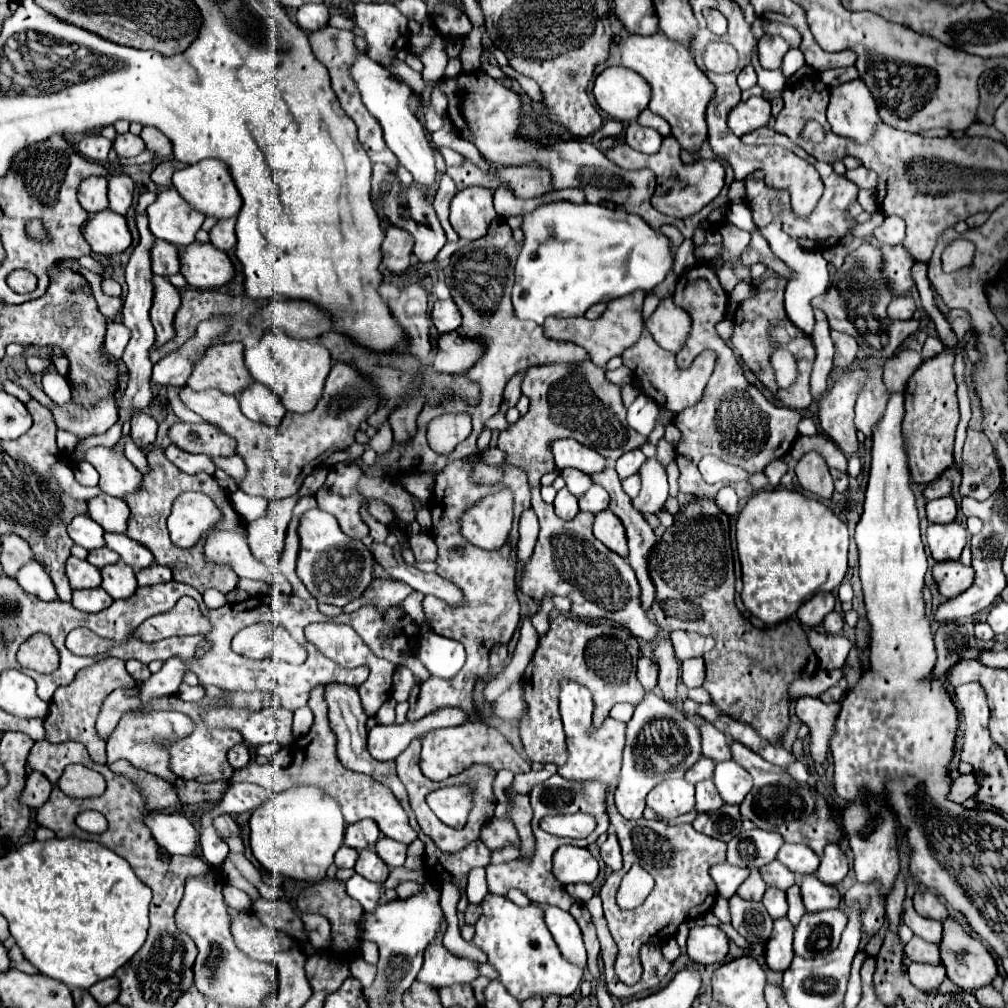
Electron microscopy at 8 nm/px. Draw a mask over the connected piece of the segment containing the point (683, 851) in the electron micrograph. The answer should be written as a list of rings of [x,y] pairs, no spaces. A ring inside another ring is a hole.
[[[613,791],[607,797],[607,803],[611,825],[617,829],[619,845],[623,851],[623,869],[613,871],[607,877],[599,895],[603,899],[605,919],[609,919],[609,931],[619,947],[615,959],[615,973],[625,985],[635,985],[641,977],[641,961],[639,961],[641,947],[647,943],[667,943],[671,937],[675,937],[677,927],[681,923],[701,917],[715,905],[717,895],[715,895],[715,883],[709,877],[709,867],[725,861],[727,845],[719,839],[695,831],[691,825],[671,827],[661,821],[647,821],[647,819],[629,821],[615,809]],[[633,863],[639,863],[645,871],[651,873],[651,877],[655,879],[655,887],[641,907],[633,911],[623,911],[617,905],[615,895],[623,875],[631,869]]]

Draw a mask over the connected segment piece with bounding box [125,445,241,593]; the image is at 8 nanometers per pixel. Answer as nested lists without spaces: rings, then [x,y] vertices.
[[[153,445],[149,451],[147,451],[147,461],[149,461],[149,471],[143,473],[143,483],[141,487],[135,491],[135,493],[129,493],[125,497],[125,503],[129,505],[131,509],[131,515],[129,515],[129,523],[127,523],[127,535],[139,543],[143,543],[153,555],[155,555],[155,563],[159,565],[167,565],[171,567],[173,571],[173,579],[179,581],[179,583],[187,583],[191,587],[195,587],[199,593],[205,593],[207,587],[213,587],[213,589],[219,589],[219,591],[233,591],[235,585],[237,585],[237,575],[227,567],[215,567],[215,565],[209,565],[205,563],[203,559],[203,543],[197,543],[189,549],[179,549],[171,543],[169,539],[169,533],[167,533],[167,517],[171,513],[171,503],[177,499],[179,493],[185,493],[185,491],[201,491],[205,495],[209,495],[215,505],[221,509],[221,527],[229,527],[229,529],[237,529],[241,525],[239,521],[239,515],[231,509],[229,501],[225,501],[223,497],[223,491],[219,489],[219,485],[215,483],[215,479],[207,473],[195,473],[195,475],[189,475],[189,473],[183,473],[179,471],[167,457],[165,457],[165,449],[161,449],[159,445]]]

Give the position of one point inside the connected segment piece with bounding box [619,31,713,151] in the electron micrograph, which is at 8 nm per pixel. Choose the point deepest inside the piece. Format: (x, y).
(681, 91)

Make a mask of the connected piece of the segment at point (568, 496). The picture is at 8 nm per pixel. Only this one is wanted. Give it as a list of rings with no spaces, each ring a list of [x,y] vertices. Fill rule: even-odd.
[[[565,487],[557,493],[553,505],[555,505],[555,513],[557,513],[561,519],[573,519],[573,517],[579,513],[577,497],[575,497],[573,493],[569,493]]]

